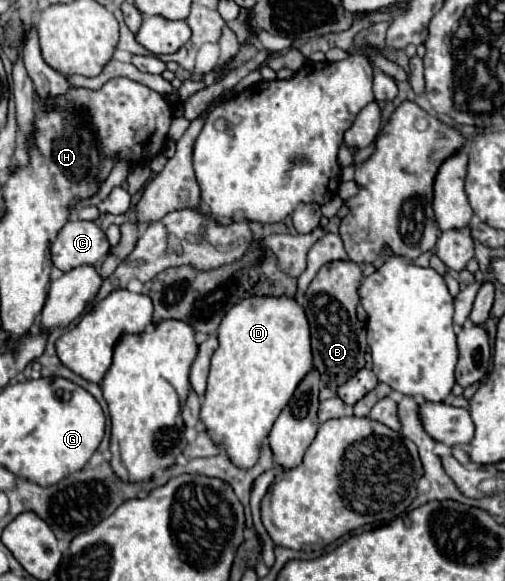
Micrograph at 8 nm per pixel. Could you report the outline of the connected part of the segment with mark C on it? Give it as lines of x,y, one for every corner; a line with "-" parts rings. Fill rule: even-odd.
67,222
51,246
53,264
69,272
77,266
97,266
109,252
109,242
95,222

